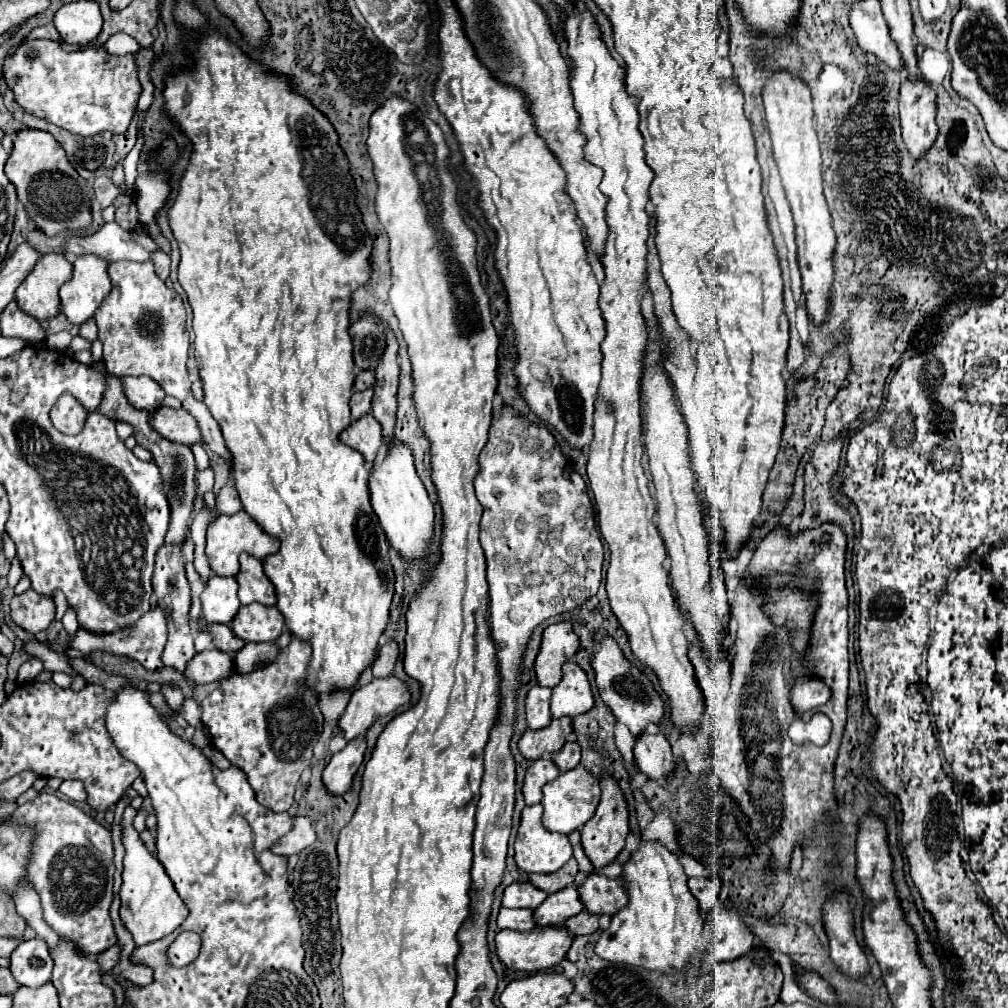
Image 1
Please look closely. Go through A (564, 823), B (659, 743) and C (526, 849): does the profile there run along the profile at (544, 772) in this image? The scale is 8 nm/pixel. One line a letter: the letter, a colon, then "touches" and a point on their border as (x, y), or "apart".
A: touches (544, 785)
B: apart
C: touches (533, 804)

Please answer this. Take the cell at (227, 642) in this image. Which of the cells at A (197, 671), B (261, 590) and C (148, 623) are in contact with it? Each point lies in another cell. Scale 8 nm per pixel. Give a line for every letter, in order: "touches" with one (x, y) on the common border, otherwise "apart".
A: touches (223, 651)
B: apart
C: apart

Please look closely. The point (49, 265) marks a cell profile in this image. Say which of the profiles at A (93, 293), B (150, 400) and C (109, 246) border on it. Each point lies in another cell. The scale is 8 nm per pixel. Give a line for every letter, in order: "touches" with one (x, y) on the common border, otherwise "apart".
A: touches (62, 284)
B: apart
C: touches (67, 257)

